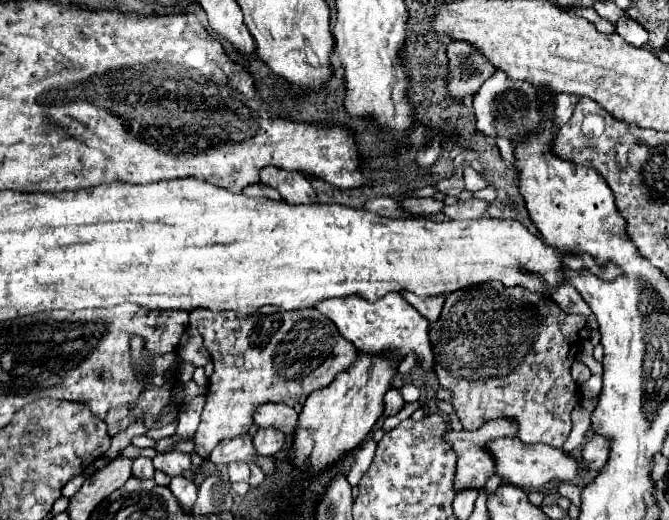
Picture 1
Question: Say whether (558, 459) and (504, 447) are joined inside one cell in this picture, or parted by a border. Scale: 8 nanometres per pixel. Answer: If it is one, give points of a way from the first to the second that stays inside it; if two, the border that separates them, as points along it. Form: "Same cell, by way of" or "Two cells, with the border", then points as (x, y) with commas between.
Same cell, by way of (531, 453)

